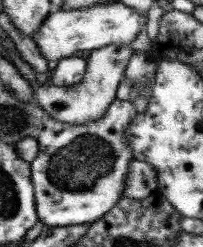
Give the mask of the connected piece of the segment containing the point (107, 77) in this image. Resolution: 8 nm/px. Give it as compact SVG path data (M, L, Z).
M114 44L91 50L86 58L84 78L78 84L54 86L52 83L41 85L37 81L28 82L33 91L35 103L45 111L48 117L70 125L80 125L85 121L103 117L107 107L114 101L116 89L124 77L125 65L129 57L137 52L125 45Z

